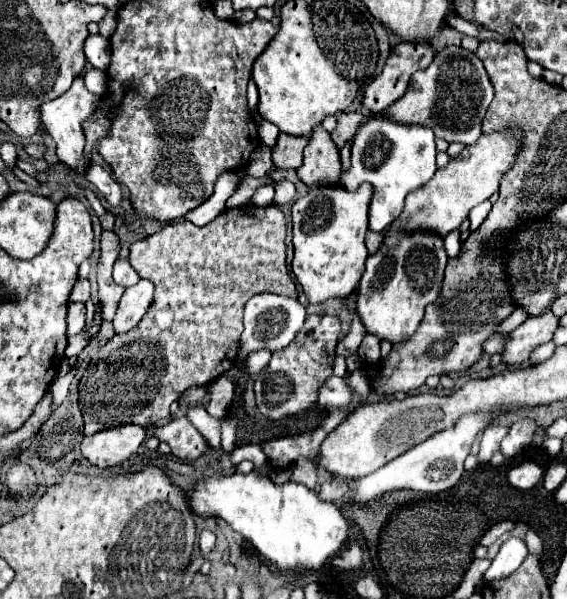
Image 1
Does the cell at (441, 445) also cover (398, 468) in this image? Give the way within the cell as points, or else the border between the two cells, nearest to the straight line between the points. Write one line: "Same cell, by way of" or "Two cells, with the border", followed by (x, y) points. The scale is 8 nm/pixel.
Same cell, by way of (420, 455)

